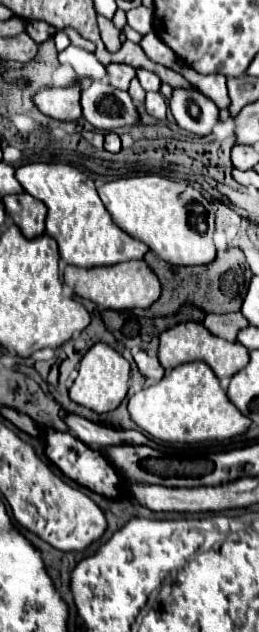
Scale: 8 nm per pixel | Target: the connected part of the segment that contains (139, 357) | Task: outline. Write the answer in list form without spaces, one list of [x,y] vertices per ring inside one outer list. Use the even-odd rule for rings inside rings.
[[[140,350],[140,352],[134,354],[134,360],[136,360],[136,364],[138,364],[138,370],[140,370],[146,378],[158,382],[158,380],[164,376],[164,368],[160,366],[160,362],[158,362],[156,356],[150,356],[148,352],[142,352],[142,350]]]

